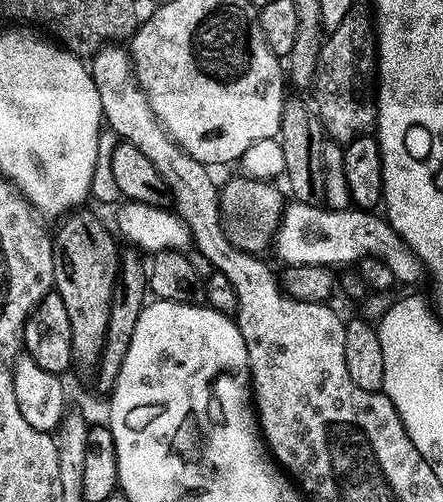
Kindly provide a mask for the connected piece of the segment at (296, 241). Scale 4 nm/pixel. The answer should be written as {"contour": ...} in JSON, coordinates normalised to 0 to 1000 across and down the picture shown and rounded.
{"contour":[[[648,402],[614,492],[616,498],[628,498],[630,512],[639,516],[634,522],[659,532],[713,528],[752,534],[754,524],[799,528],[808,524],[806,516],[847,508],[853,514],[847,518],[878,536],[883,554],[894,564],[898,560],[935,568],[962,548],[953,522],[937,512],[916,482],[883,456],[869,434],[860,426],[833,420],[747,420],[727,408]]]}

